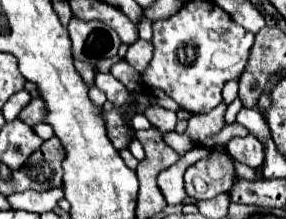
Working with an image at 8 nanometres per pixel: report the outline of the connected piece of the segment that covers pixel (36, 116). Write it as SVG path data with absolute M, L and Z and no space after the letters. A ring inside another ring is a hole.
M34 96L28 106L22 108L22 112L18 114L18 120L22 120L28 126L36 126L42 122L42 102L38 100L38 96Z

